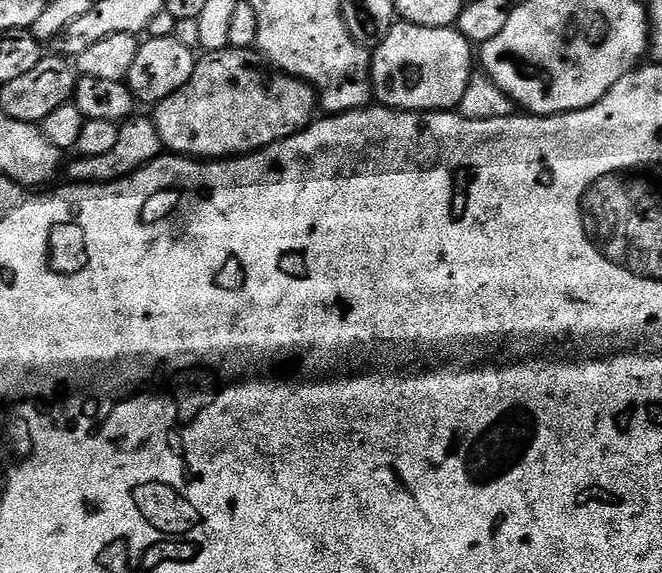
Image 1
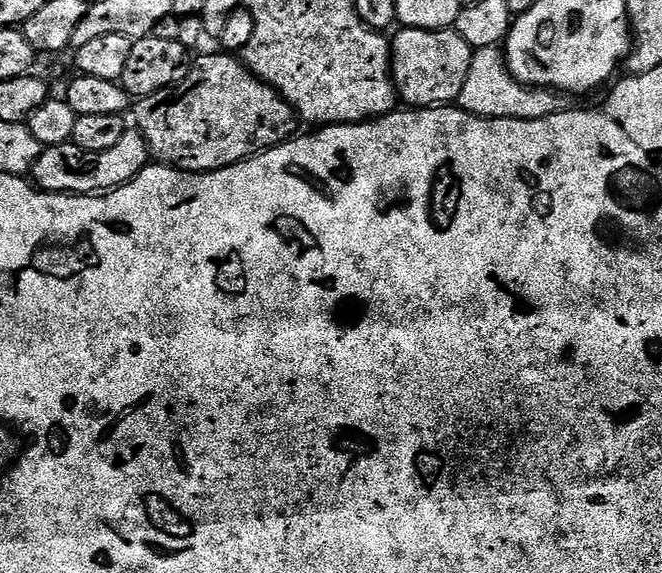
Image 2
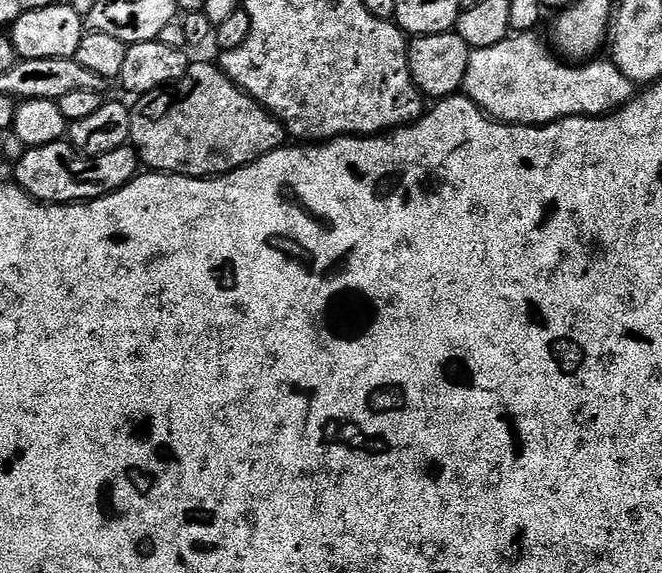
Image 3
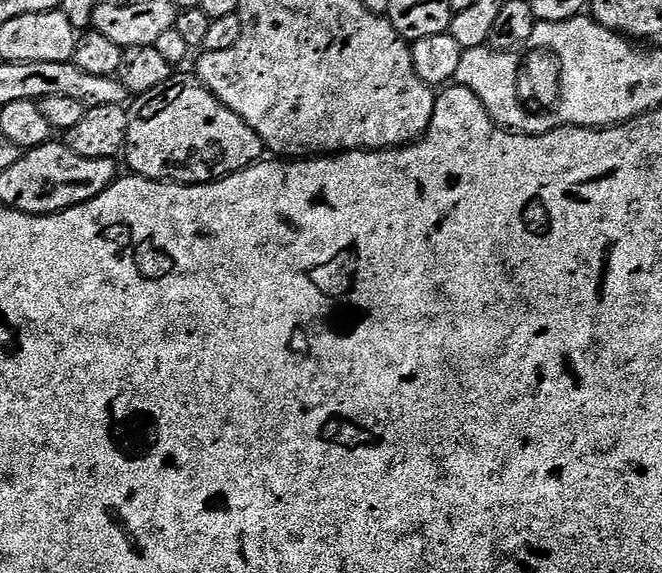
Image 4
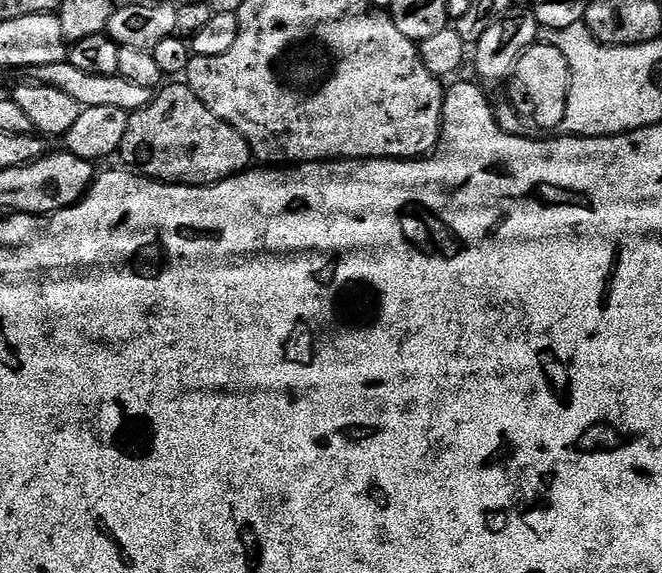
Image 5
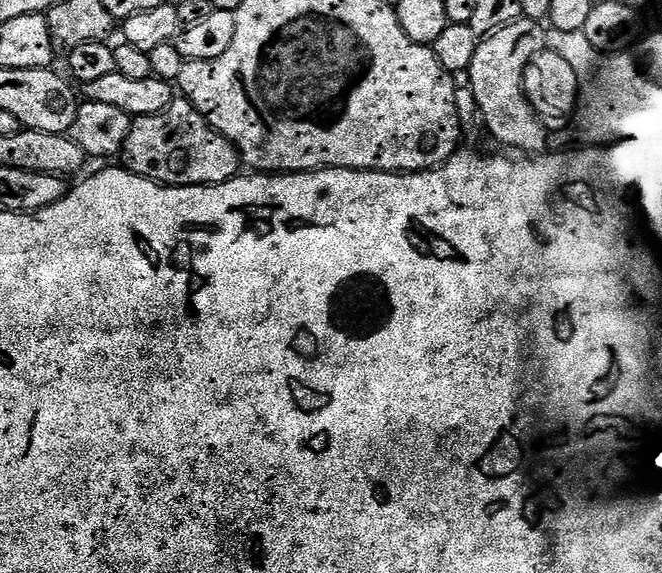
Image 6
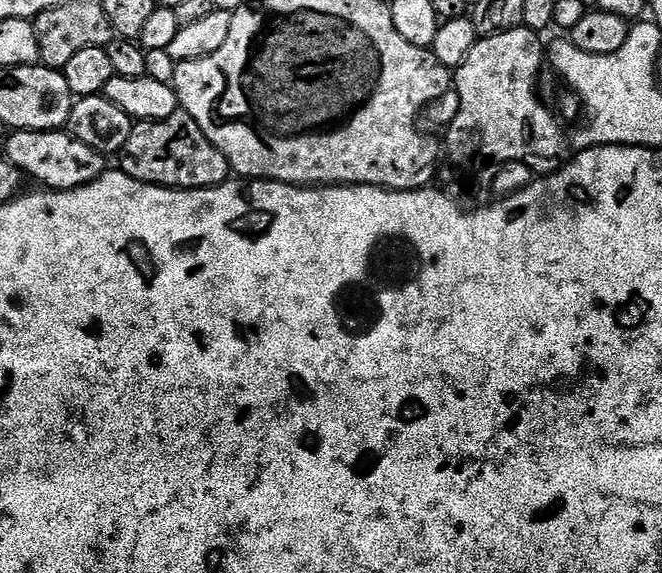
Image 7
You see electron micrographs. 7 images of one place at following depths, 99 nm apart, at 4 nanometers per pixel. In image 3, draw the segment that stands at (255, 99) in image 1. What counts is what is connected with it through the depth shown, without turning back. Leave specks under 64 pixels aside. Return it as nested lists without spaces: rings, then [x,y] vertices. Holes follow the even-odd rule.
[[[216,62],[189,63],[186,74],[178,83],[169,84],[166,88],[159,88],[139,97],[131,105],[131,110],[130,144],[140,157],[141,165],[145,169],[170,176],[223,176],[226,172],[253,164],[258,158],[283,148],[286,144],[283,124],[275,116],[271,116],[252,96],[245,94]]]

